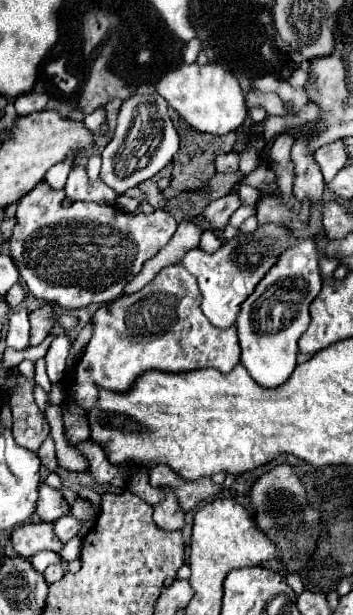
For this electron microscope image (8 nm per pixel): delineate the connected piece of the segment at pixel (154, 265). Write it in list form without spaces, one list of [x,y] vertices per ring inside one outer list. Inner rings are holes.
[[[183,220],[177,226],[177,232],[169,240],[169,244],[165,248],[161,248],[149,262],[145,262],[143,270],[125,286],[125,294],[133,294],[133,292],[141,290],[143,286],[147,286],[155,278],[155,274],[161,268],[165,268],[169,264],[177,264],[177,258],[185,250],[193,250],[193,246],[199,246],[201,234],[203,234],[203,230],[197,224],[193,224],[189,220]]]

